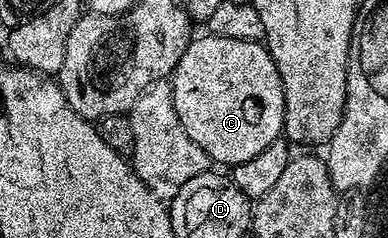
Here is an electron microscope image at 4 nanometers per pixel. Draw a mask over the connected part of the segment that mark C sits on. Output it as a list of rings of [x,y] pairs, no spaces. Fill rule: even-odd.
[[[195,36],[172,74],[176,115],[211,162],[233,167],[260,155],[284,133],[284,83],[262,41]]]

